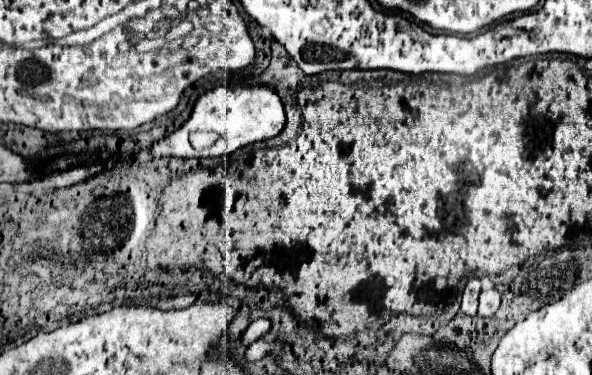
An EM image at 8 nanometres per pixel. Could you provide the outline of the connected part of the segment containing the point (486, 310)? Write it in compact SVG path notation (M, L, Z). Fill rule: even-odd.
M494 287L482 289L480 291L480 307L478 307L478 313L482 317L492 317L498 307L500 307L500 293Z

